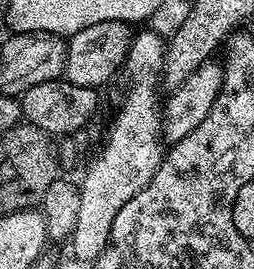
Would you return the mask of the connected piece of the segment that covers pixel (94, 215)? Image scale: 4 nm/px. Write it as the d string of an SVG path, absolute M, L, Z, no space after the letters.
M137 30L132 36L132 44L124 58L122 79L124 75L124 96L116 107L116 116L104 135L104 144L96 155L96 160L88 167L84 183L79 184L80 200L78 201L78 225L70 240L73 252L80 250L97 250L102 237L107 236L109 227L114 225L114 217L130 197L134 197L154 177L158 165L164 160L165 144L162 142L162 76L164 73L165 36L155 35L152 31Z

